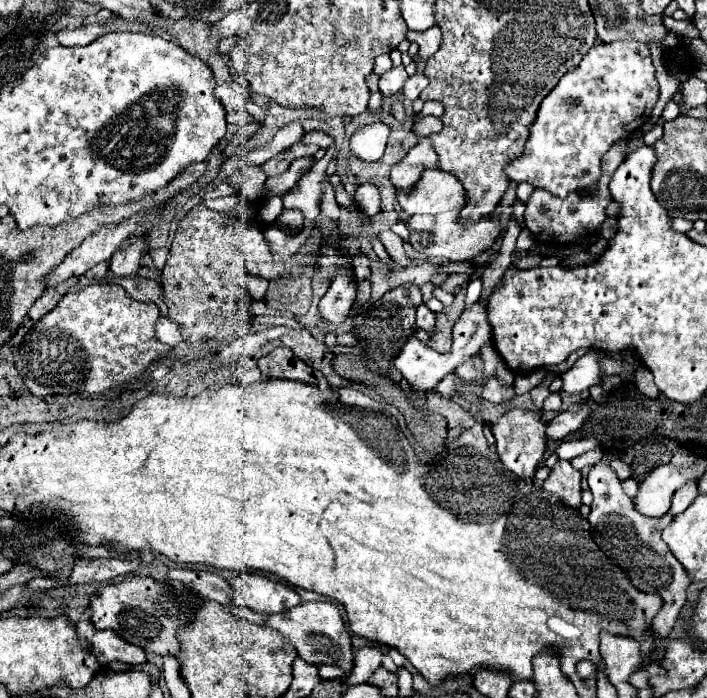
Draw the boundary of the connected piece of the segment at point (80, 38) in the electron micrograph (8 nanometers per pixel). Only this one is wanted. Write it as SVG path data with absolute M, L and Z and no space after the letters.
M88 24L88 26L82 26L78 30L72 30L72 32L60 32L58 40L62 46L86 46L108 30L112 30L112 28L106 28L102 24Z

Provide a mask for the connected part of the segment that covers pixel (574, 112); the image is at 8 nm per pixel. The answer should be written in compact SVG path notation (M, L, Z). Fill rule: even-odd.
M626 40L596 44L542 100L522 156L504 166L506 176L514 182L540 186L562 198L570 192L594 192L602 154L622 136L630 138L650 116L658 100L654 74L646 44Z

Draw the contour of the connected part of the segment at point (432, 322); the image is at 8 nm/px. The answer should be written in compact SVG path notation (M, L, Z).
M422 304L418 308L418 314L416 314L416 324L418 324L418 328L428 330L428 334L432 336L434 334L434 328L436 328L436 314Z

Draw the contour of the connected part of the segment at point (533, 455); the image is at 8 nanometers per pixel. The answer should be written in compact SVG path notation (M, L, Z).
M510 410L506 412L496 424L490 426L494 438L496 438L496 452L502 460L502 464L520 478L534 478L540 460L546 452L546 426L540 418L540 412L530 412L530 410Z

